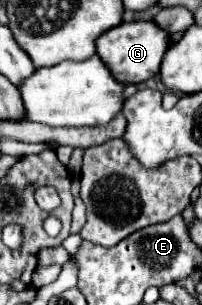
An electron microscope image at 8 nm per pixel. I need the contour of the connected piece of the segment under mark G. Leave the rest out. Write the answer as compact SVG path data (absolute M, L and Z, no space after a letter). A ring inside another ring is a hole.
M134 21L134 23L120 23L118 27L112 27L110 31L102 33L96 39L96 55L104 61L104 65L110 69L112 77L120 81L122 85L138 85L154 77L160 69L160 61L164 51L168 49L168 33L154 25L152 21Z

